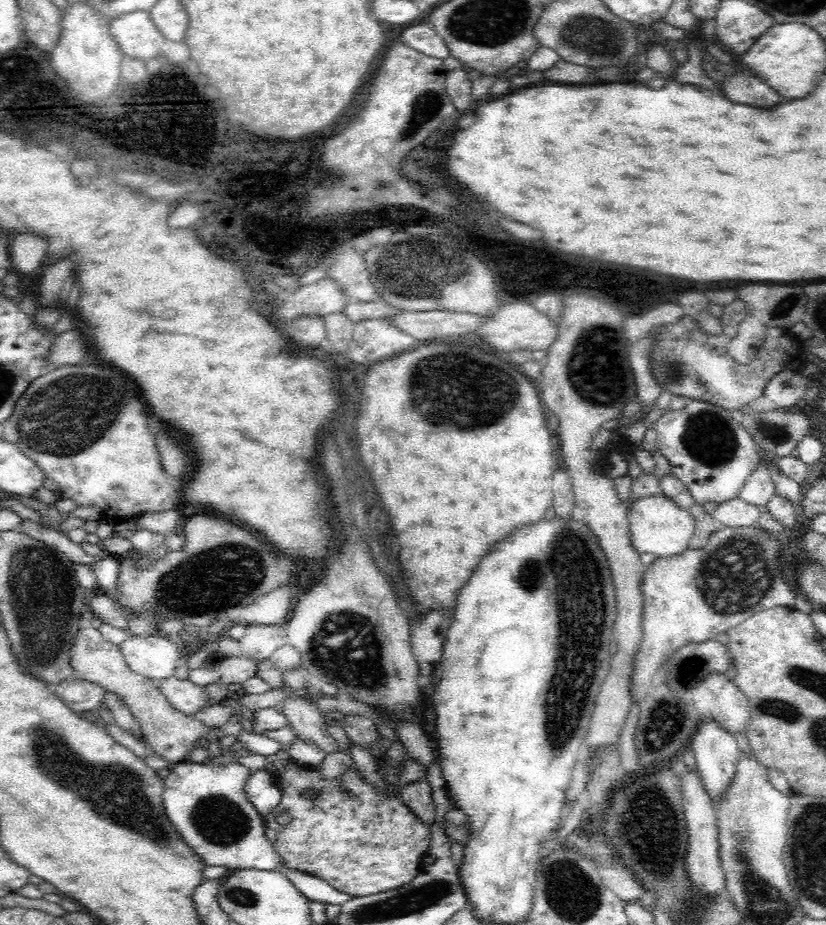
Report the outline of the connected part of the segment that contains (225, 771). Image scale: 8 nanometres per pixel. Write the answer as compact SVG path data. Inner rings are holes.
M186 760L177 763L170 768L170 774L163 780L164 792L162 803L168 820L174 824L182 841L186 843L199 860L207 866L223 866L227 870L278 870L284 874L295 887L309 900L309 902L322 902L322 904L343 905L352 898L329 886L322 878L318 878L300 871L288 869L279 854L274 851L274 844L265 836L265 818L263 818L252 803L248 801L250 796L249 785L252 770L240 763L227 765L210 765L206 763L194 763Z

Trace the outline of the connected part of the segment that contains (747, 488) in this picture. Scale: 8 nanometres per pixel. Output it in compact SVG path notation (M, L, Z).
M764 462L752 472L739 497L754 506L767 506L770 498L776 493L775 484L771 478L772 474Z

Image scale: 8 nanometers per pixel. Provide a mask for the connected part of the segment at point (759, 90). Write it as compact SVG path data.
M746 72L732 74L720 88L728 100L748 106L776 106L782 100L768 84Z

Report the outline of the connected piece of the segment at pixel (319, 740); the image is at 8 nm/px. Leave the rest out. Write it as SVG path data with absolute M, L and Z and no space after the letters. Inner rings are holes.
M289 692L279 709L286 715L296 737L318 745L326 755L339 751L339 744L327 731L325 717L314 701Z

